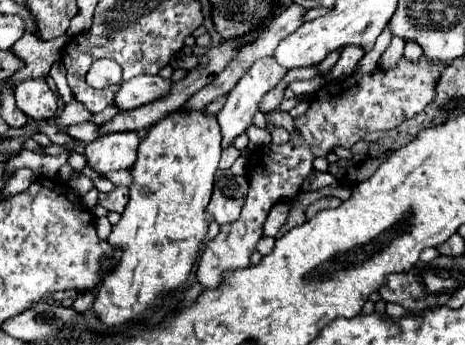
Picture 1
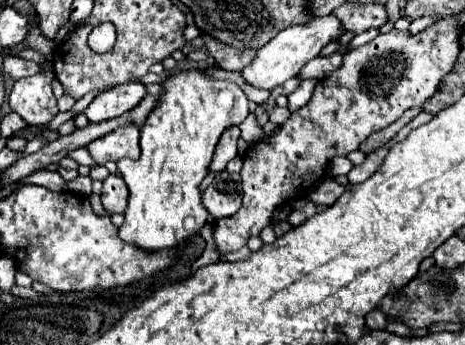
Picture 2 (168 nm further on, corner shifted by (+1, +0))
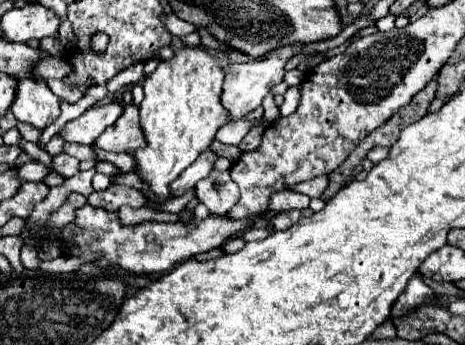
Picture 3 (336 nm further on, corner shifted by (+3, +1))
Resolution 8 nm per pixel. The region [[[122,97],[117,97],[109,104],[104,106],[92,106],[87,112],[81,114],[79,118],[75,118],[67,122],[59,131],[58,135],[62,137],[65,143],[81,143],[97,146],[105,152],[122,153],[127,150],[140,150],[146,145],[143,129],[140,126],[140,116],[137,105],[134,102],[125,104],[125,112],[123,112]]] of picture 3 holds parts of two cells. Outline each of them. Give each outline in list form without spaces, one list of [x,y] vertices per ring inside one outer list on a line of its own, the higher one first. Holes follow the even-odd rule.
[[[117,97],[104,106],[92,106],[87,112],[67,122],[59,131],[65,143],[93,145],[108,126],[113,125],[123,114],[122,97]]]
[[[129,102],[125,104],[125,112],[121,117],[108,126],[92,146],[97,146],[105,152],[122,153],[127,150],[140,150],[145,145],[138,107],[134,102]]]

